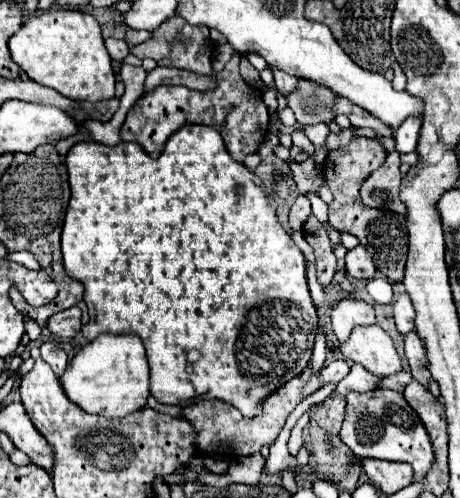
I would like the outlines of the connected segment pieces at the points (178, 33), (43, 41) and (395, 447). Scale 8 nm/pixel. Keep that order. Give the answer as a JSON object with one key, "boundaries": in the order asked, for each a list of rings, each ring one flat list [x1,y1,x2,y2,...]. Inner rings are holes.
{"boundaries":[[[173,16,169,20,165,20,165,24,161,24,155,32,153,38,137,44,131,48,131,52,137,58,153,58,159,66,171,66,171,68,181,68,181,70,189,70,195,74,203,74,209,76,213,74,213,66,211,66,211,58,215,52,215,46,209,38,209,28,207,26,191,26,185,18,181,16]],[[61,8,61,10,45,10,39,16,31,16,27,22,23,22,19,32,15,32,11,36,9,50,11,50,11,56,13,56,15,64,31,80,35,80,39,84,45,84,45,86,61,92,63,96,67,96,71,100,99,102,99,100,107,100,107,98,115,96,115,74,113,74,113,68,111,68,111,58,109,58,109,52,103,44,99,22,91,14]],[[371,390,365,394,349,392,345,406,345,420,341,428,341,440,361,458,379,458,411,464,413,482,421,482,435,464,433,444,421,418,407,404,403,394,395,390]]]}

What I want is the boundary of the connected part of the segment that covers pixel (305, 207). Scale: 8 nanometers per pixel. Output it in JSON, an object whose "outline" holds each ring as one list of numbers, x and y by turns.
{"outline":[[297,196,295,204,293,204,291,212,289,212,289,226,291,226,295,232,301,230,303,224,305,224,305,220,309,218,309,214,311,214,311,204,309,204,309,200,307,200,305,196]]}

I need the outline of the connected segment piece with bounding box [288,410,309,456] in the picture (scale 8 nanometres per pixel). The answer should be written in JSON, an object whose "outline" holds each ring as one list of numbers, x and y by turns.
{"outline":[[309,410,305,412,298,420,296,425,291,431,291,435,288,441,288,450,291,455,296,456,299,452,301,446,303,445,303,438,302,438,302,430,309,422]]}

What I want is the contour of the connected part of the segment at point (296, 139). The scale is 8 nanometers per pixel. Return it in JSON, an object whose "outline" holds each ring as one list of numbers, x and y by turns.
{"outline":[[295,130,293,134,291,134,291,138,293,138,293,146,299,146,303,152,307,152,307,154,313,154,313,144,311,144,311,140,301,132,301,130]]}

